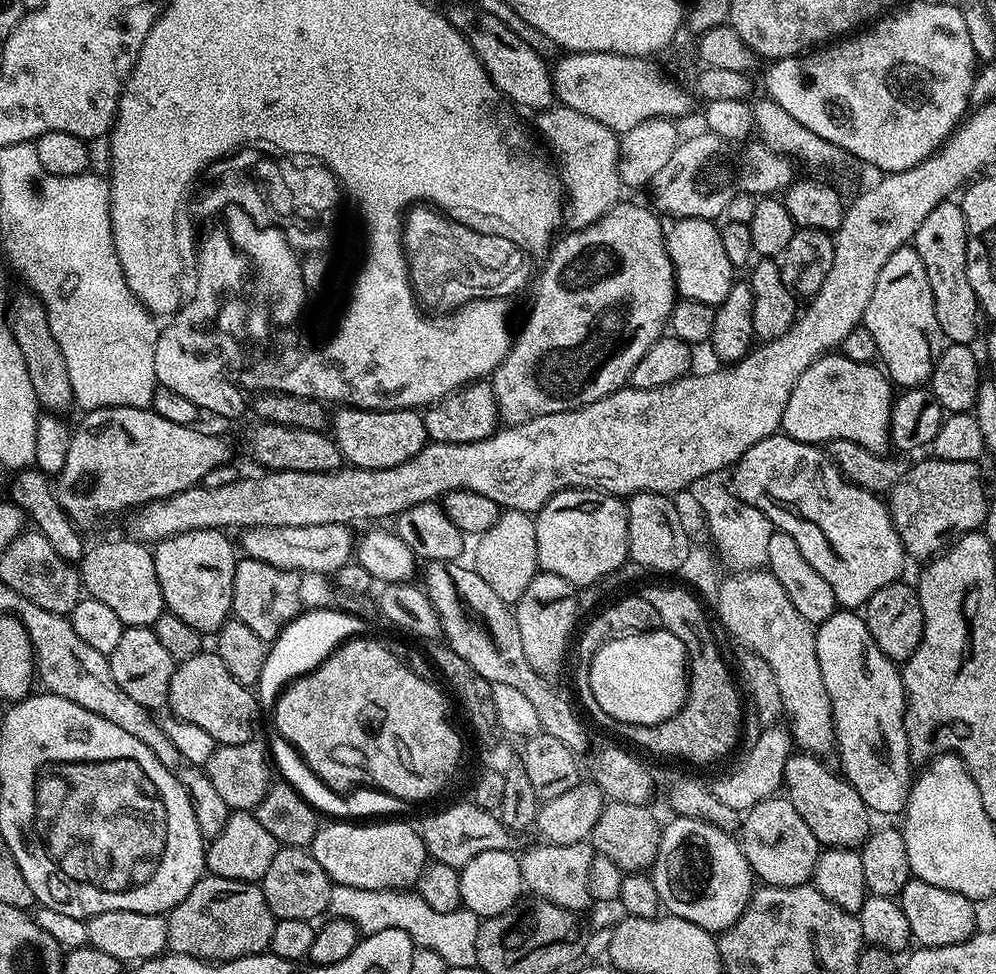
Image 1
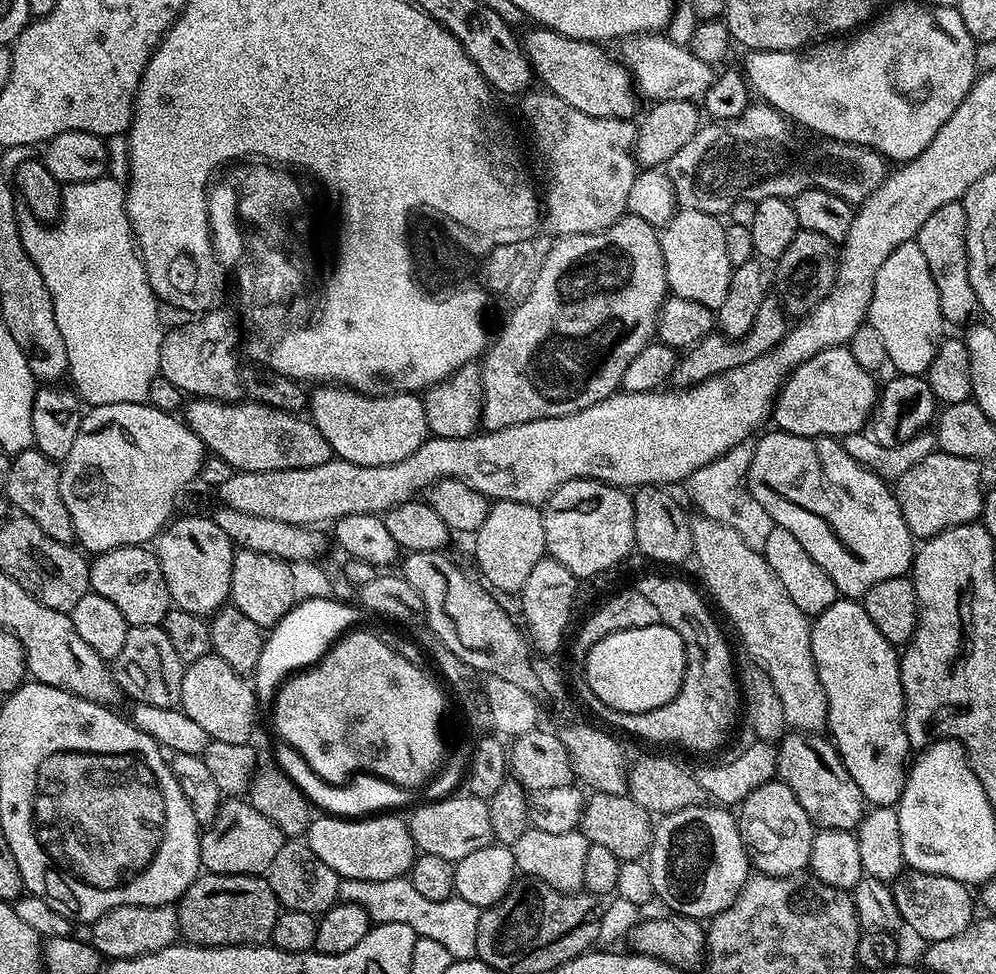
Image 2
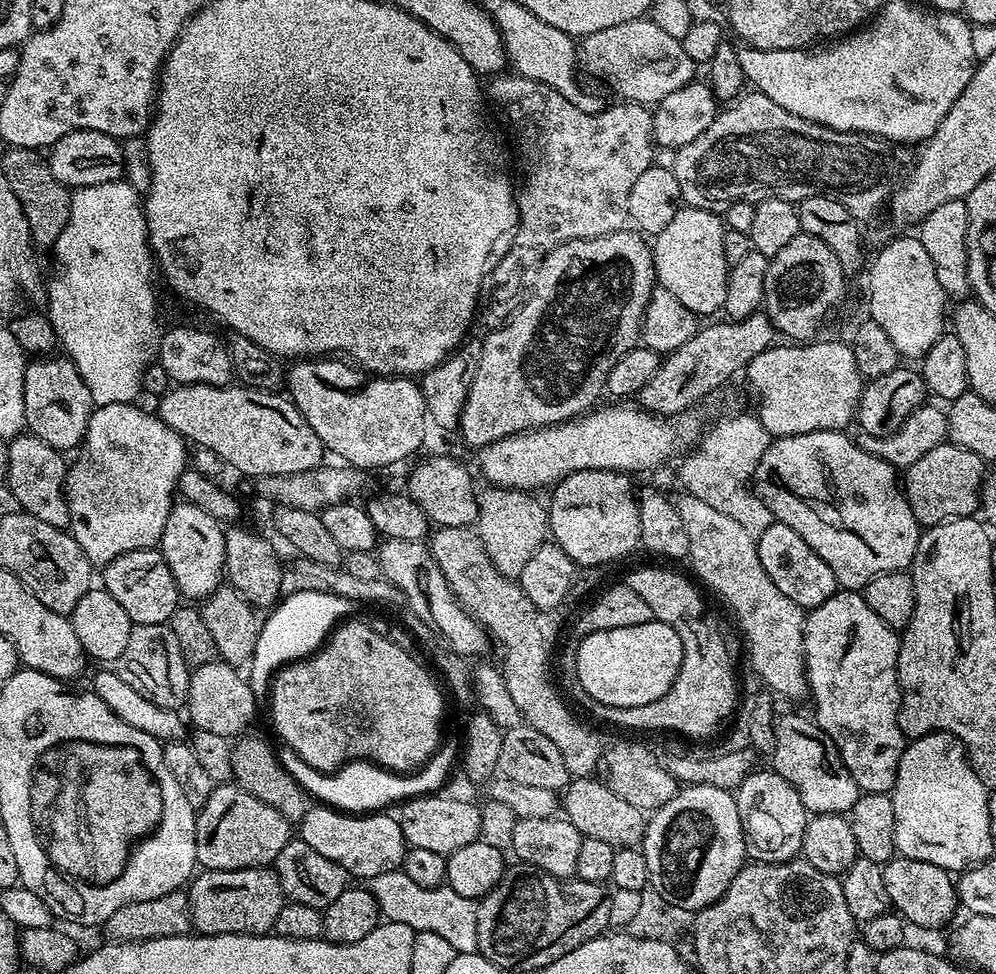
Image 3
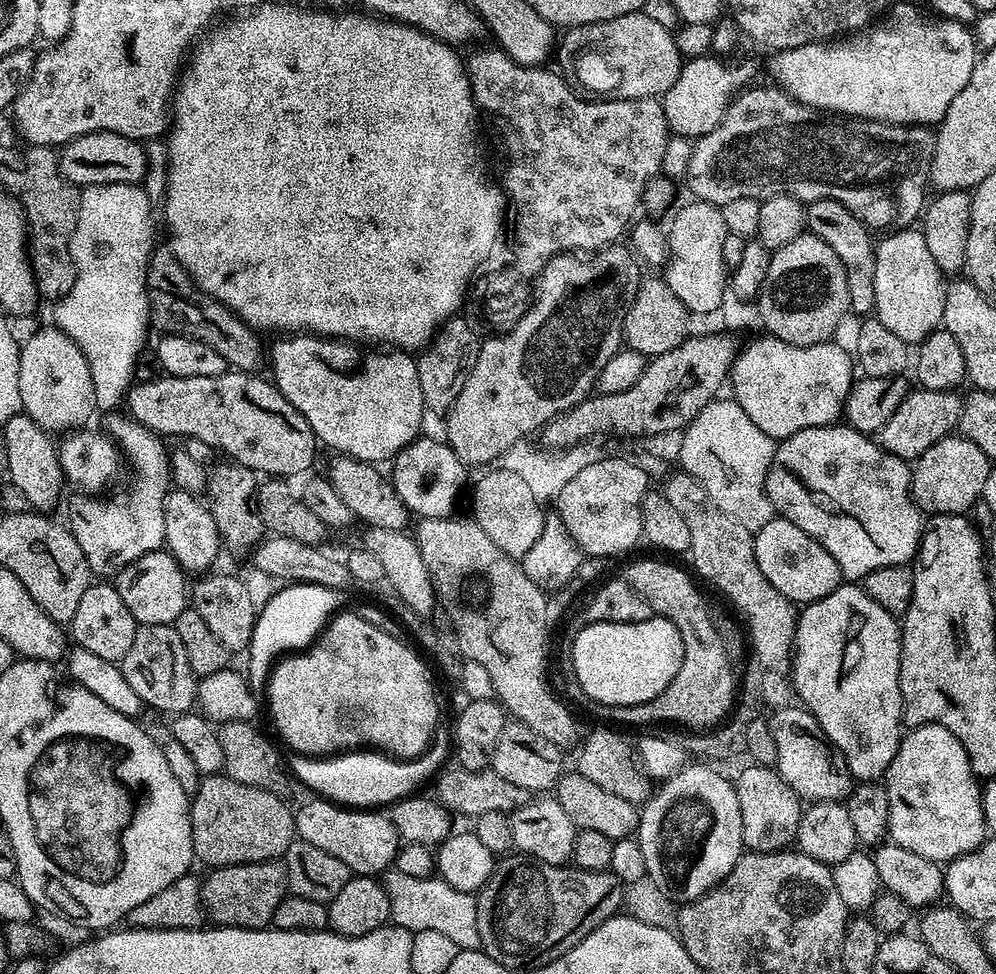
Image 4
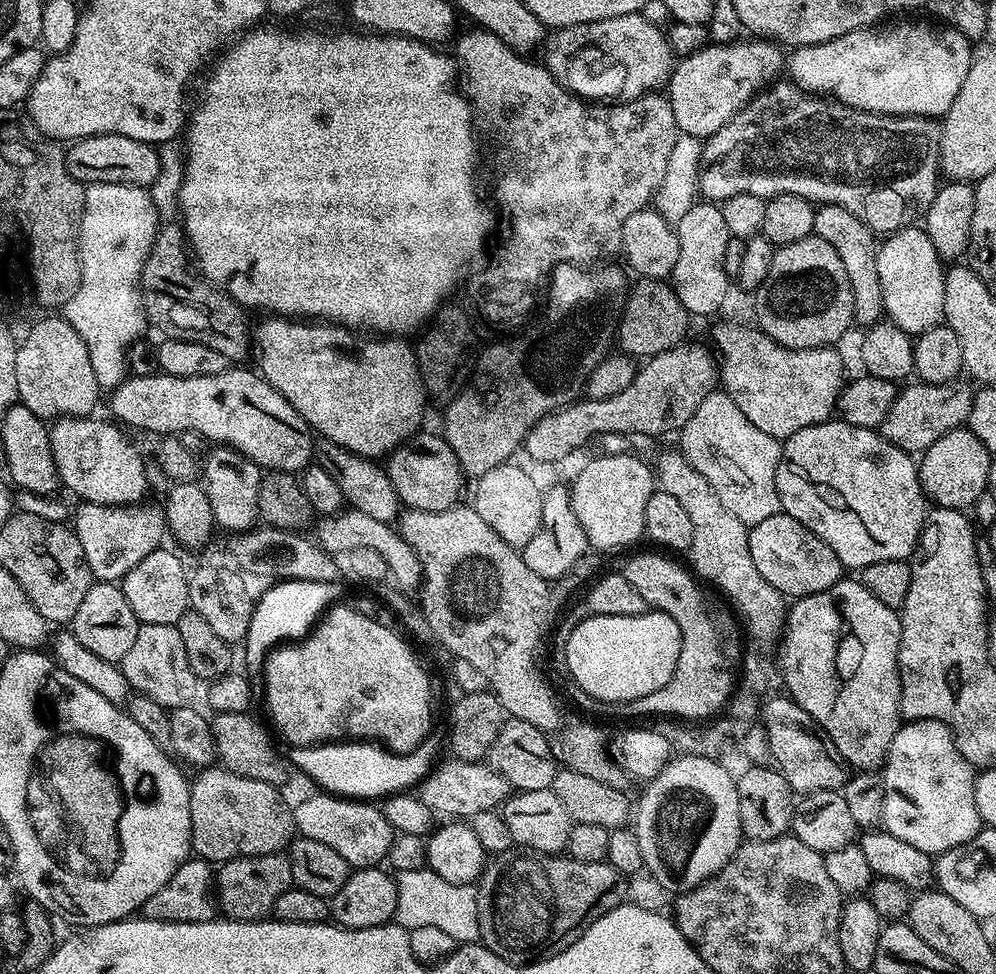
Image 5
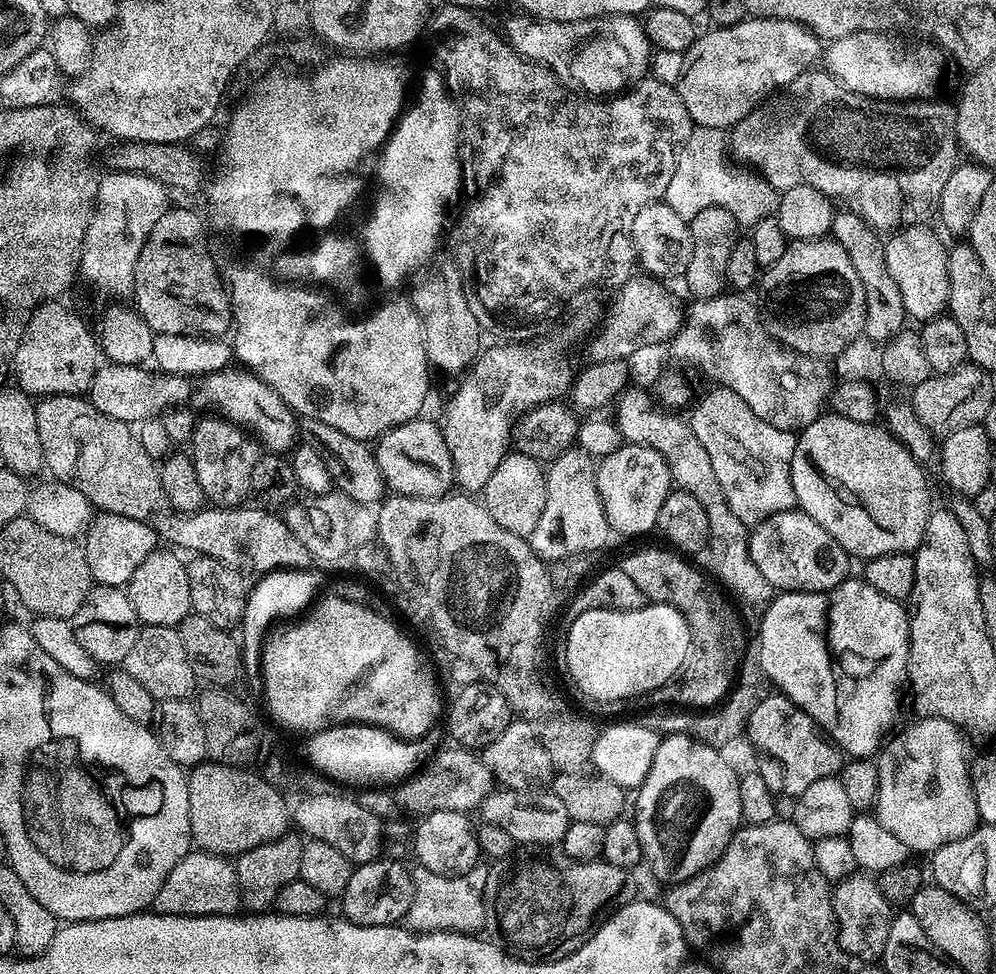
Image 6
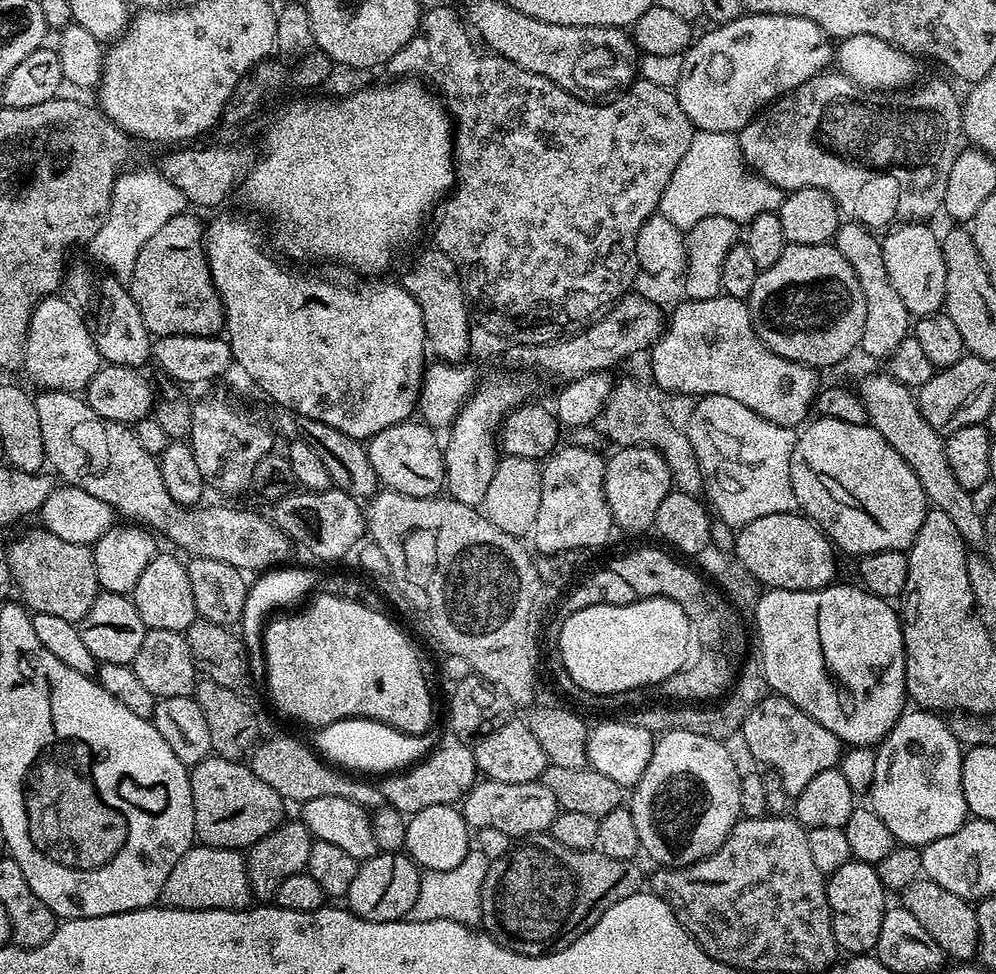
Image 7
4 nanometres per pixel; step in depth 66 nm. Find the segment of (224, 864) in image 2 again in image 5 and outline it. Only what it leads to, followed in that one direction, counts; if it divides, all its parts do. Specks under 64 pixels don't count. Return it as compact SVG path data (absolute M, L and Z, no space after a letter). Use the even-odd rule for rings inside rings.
M209 766L201 768L195 773L196 777L191 777L188 797L190 798L190 830L192 831L192 852L199 859L209 862L223 862L226 860L237 860L243 856L261 856L262 854L274 854L275 852L283 853L289 847L290 841L294 836L294 825L289 805L284 805L284 800L279 796L277 785L258 782L254 778L242 778L234 774L229 768L223 766Z

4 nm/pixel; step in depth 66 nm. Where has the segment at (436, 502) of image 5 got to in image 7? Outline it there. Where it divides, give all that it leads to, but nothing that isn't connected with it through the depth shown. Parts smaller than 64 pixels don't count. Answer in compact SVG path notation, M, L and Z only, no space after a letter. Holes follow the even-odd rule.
M409 418L402 424L395 424L367 441L370 466L374 466L377 481L387 491L406 494L414 498L436 496L445 487L444 449L435 431L423 422Z

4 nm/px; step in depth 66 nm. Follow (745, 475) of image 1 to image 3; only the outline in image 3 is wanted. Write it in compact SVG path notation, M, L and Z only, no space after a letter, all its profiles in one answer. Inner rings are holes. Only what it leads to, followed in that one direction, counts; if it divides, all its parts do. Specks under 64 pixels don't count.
M837 430L834 432L794 434L793 436L782 436L773 439L769 443L766 454L762 454L762 458L756 467L754 494L769 508L773 517L779 523L790 526L790 530L794 530L797 534L802 534L802 538L806 538L806 546L810 546L814 550L814 554L818 554L818 558L822 558L822 562L826 562L826 566L830 566L830 570L834 570L834 578L841 589L860 590L878 574L883 572L902 572L911 569L912 559L918 550L922 525L914 518L914 514L908 505L908 500L904 497L904 489L898 483L898 469L890 462L882 462L882 458L870 454L855 439L851 440L847 436L848 434L847 431Z

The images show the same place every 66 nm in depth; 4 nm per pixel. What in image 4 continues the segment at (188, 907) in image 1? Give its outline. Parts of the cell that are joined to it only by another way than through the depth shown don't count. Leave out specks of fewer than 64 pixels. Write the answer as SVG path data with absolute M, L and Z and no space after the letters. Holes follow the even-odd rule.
M263 860L262 862L250 862L249 864L235 864L234 866L226 866L225 868L214 868L207 873L208 877L203 877L200 886L200 897L204 903L204 914L205 917L213 925L222 928L266 928L269 927L274 918L274 910L278 910L278 902L282 902L284 897L289 895L288 891L288 879L286 878L286 870L284 869L283 863L280 860Z

